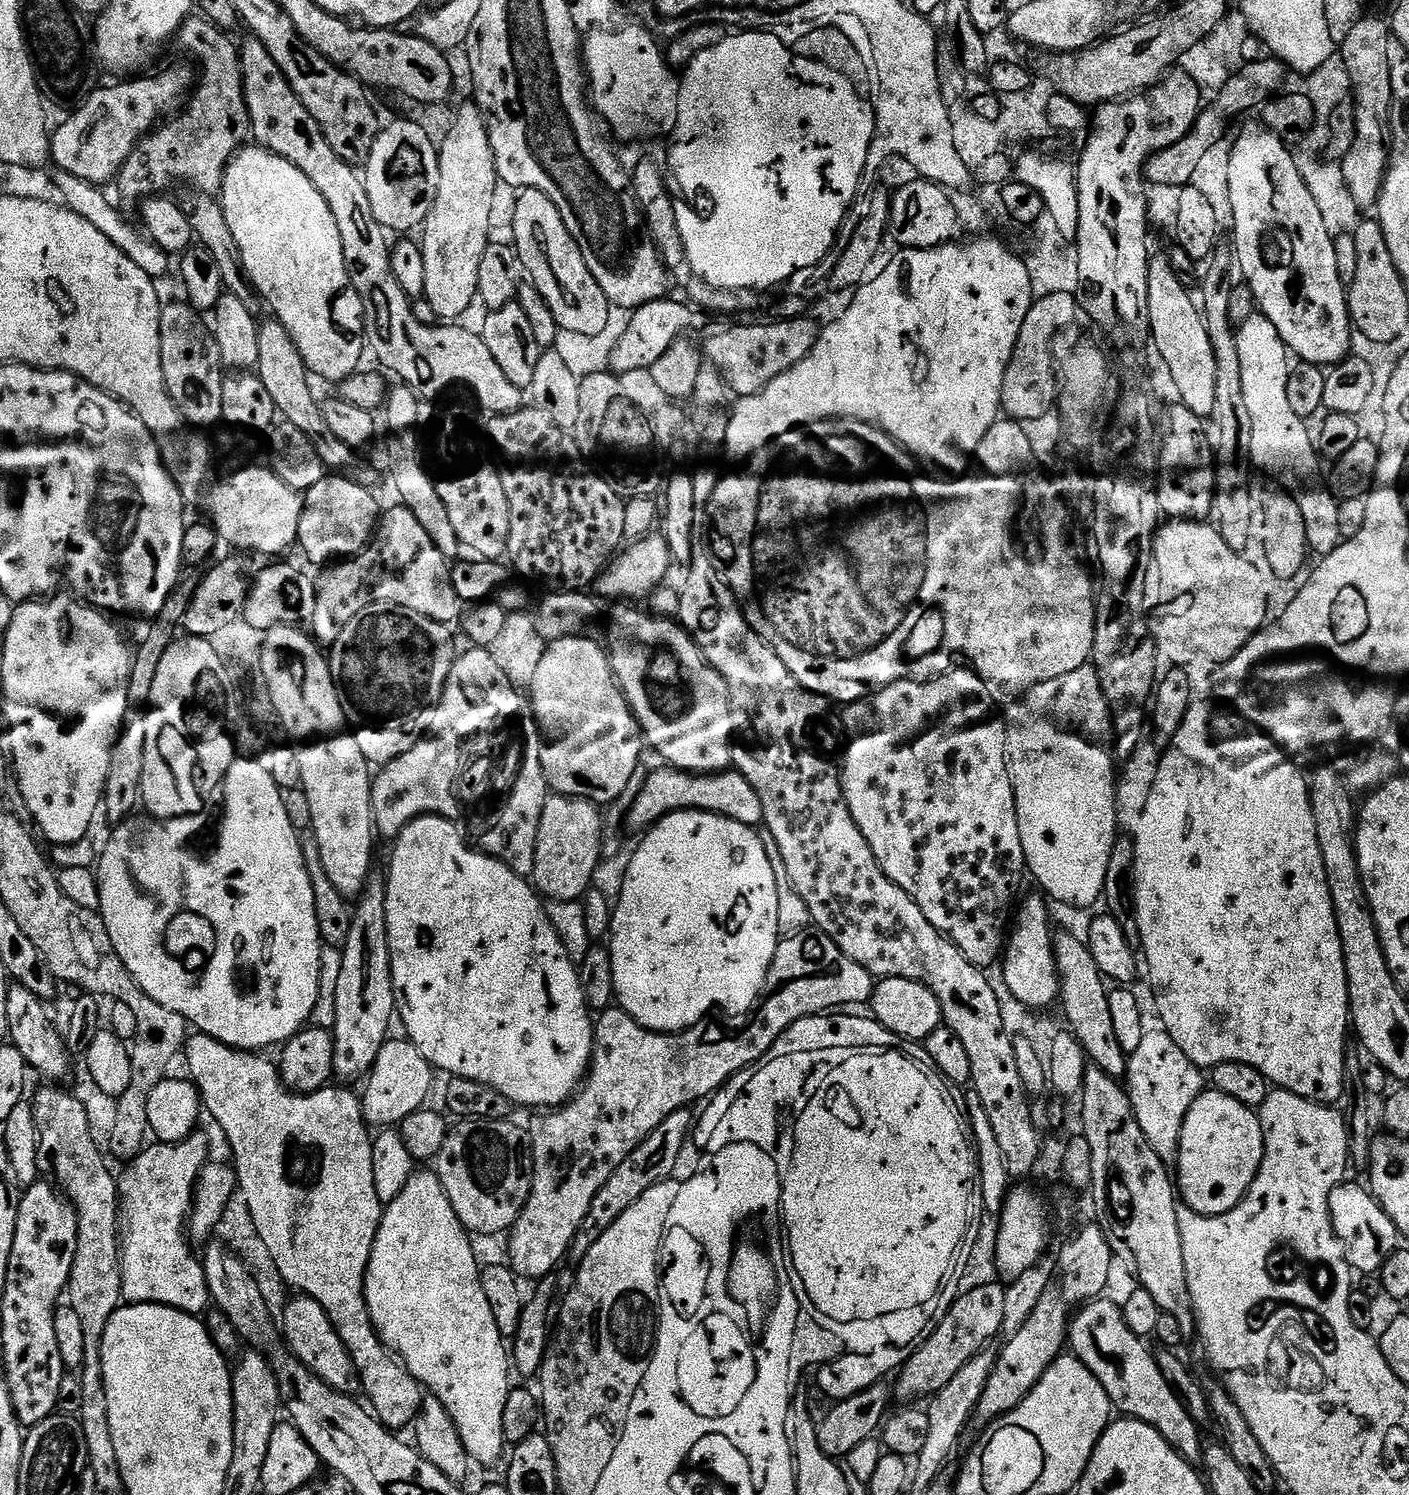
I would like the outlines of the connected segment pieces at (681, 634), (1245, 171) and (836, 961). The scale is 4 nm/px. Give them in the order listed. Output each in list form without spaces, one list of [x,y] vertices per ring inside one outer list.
[[[616,606],[612,612],[612,625],[608,628],[606,651],[612,665],[612,674],[620,685],[620,692],[632,707],[636,721],[649,749],[661,756],[665,765],[693,774],[719,774],[732,764],[732,707],[728,701],[728,687],[708,664],[700,647],[680,627],[675,619],[654,616],[647,610]]]
[[[1259,123],[1252,124],[1240,137],[1236,140],[1236,145],[1232,148],[1232,157],[1228,156],[1226,160],[1227,175],[1229,180],[1229,202],[1230,210],[1234,216],[1234,222],[1230,229],[1232,240],[1236,243],[1236,260],[1240,263],[1240,272],[1245,276],[1246,287],[1253,292],[1255,307],[1266,318],[1270,318],[1270,322],[1274,322],[1274,330],[1278,330],[1278,334],[1284,340],[1284,347],[1296,352],[1301,361],[1308,361],[1319,366],[1331,366],[1339,364],[1341,360],[1349,355],[1348,347],[1352,344],[1352,336],[1354,337],[1354,329],[1352,320],[1348,317],[1348,298],[1346,295],[1345,281],[1340,281],[1340,264],[1336,261],[1336,244],[1334,236],[1328,232],[1326,223],[1322,220],[1322,214],[1319,213],[1318,204],[1314,202],[1314,197],[1310,190],[1307,189],[1306,182],[1303,181],[1302,174],[1299,173],[1298,166],[1295,165],[1296,156],[1288,153],[1288,148],[1283,139],[1275,136],[1267,128]]]
[[[805,930],[797,932],[794,936],[781,939],[776,953],[772,959],[770,970],[766,974],[766,982],[764,989],[761,990],[759,998],[754,1002],[754,1006],[746,1015],[739,1017],[732,1024],[708,1024],[709,1022],[701,1022],[695,1024],[693,1028],[685,1028],[683,1032],[669,1034],[667,1032],[651,1032],[648,1028],[643,1028],[636,1022],[634,1018],[630,1018],[630,1014],[626,1014],[623,1008],[619,1006],[609,1006],[599,1013],[598,1019],[594,1024],[594,1043],[592,1045],[592,1062],[588,1069],[587,1076],[584,1077],[584,1083],[580,1085],[578,1091],[573,1095],[567,1104],[562,1104],[558,1108],[541,1111],[532,1120],[532,1125],[527,1125],[526,1132],[530,1137],[530,1147],[532,1150],[532,1189],[530,1190],[530,1198],[526,1202],[526,1206],[522,1210],[522,1214],[516,1219],[515,1224],[510,1229],[508,1237],[509,1242],[509,1261],[510,1267],[517,1277],[537,1282],[544,1276],[553,1275],[557,1271],[555,1269],[560,1264],[563,1256],[569,1255],[574,1238],[578,1234],[578,1230],[582,1226],[582,1222],[586,1218],[586,1214],[590,1210],[590,1202],[594,1202],[594,1194],[598,1194],[598,1190],[602,1190],[602,1186],[606,1186],[606,1182],[610,1178],[610,1174],[614,1174],[614,1170],[618,1170],[618,1166],[627,1156],[632,1153],[656,1129],[662,1121],[670,1118],[670,1114],[687,1109],[688,1104],[692,1104],[695,1100],[701,1102],[707,1101],[709,1097],[720,1091],[720,1089],[733,1076],[737,1076],[741,1070],[748,1068],[756,1061],[761,1060],[763,1056],[772,1049],[774,1042],[786,1031],[794,1022],[798,1022],[807,1016],[818,1016],[821,1014],[831,1013],[833,1010],[840,1010],[843,1004],[864,1004],[867,1005],[872,999],[872,989],[874,987],[874,978],[862,966],[858,966],[858,962],[854,962],[850,958],[846,958],[846,954],[842,954],[842,950],[826,933],[819,930]]]

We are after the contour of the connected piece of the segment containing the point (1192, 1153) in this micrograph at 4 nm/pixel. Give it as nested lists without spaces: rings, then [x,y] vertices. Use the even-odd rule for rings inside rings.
[[[1205,1090],[1186,1114],[1184,1124],[1180,1128],[1178,1147],[1180,1153],[1176,1156],[1174,1180],[1178,1185],[1179,1199],[1198,1214],[1221,1216],[1234,1210],[1234,1206],[1242,1202],[1242,1198],[1256,1181],[1264,1157],[1264,1131],[1260,1125],[1259,1115],[1253,1109],[1242,1106],[1242,1102],[1234,1102],[1234,1098],[1221,1092]]]

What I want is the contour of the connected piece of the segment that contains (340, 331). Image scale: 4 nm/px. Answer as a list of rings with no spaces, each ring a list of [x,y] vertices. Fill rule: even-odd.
[[[241,147],[228,161],[224,181],[220,183],[218,199],[226,214],[226,226],[230,226],[234,242],[238,242],[244,273],[263,303],[265,300],[272,307],[271,315],[289,332],[307,371],[313,377],[341,382],[361,367],[360,351],[365,351],[366,341],[362,298],[348,282],[338,222],[334,222],[334,214],[330,214],[322,194],[298,166],[267,148],[251,147]]]

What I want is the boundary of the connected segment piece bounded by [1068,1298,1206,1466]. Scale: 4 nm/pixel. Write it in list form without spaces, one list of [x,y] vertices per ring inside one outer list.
[[[1103,1298],[1083,1305],[1071,1317],[1068,1344],[1071,1355],[1084,1363],[1098,1378],[1098,1382],[1102,1382],[1117,1413],[1158,1430],[1158,1434],[1162,1434],[1162,1438],[1166,1438],[1169,1446],[1188,1464],[1196,1466],[1203,1461],[1206,1442],[1200,1438],[1201,1425],[1190,1418],[1170,1382],[1162,1378],[1162,1370],[1158,1370],[1153,1349],[1148,1349],[1142,1337],[1126,1326],[1123,1307]]]

